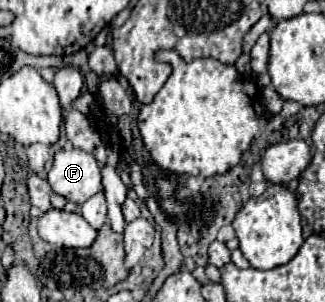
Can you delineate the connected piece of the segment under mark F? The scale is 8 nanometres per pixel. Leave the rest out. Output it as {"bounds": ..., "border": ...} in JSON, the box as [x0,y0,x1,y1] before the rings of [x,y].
{"bounds":[47,148,103,204],"border":[[[63,148],[55,152],[47,182],[55,194],[75,204],[83,204],[93,194],[103,190],[101,168],[95,156],[79,148]]]}

